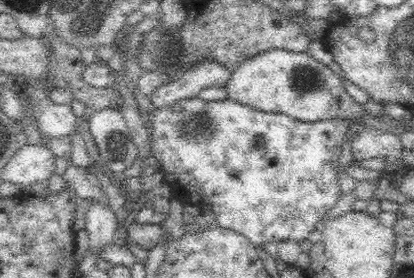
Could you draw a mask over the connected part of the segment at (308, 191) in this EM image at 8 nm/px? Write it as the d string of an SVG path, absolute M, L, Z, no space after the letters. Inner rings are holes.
M197 96L179 101L171 107L156 108L150 115L143 114L143 117L146 128L152 130L152 159L158 160L160 163L159 170L163 171L163 180L170 185L173 198L183 204L197 206L207 204L216 216L215 225L241 233L256 246L263 245L265 242L278 243L281 240L297 243L305 240L309 236L309 232L315 230L315 224L319 220L327 218L330 210L341 198L342 192L339 189L339 178L337 177L337 160L339 160L343 148L346 147L345 136L349 132L350 125L343 117L309 122L298 121L281 113L259 111L259 109L243 105L229 97L218 101L203 101Z

